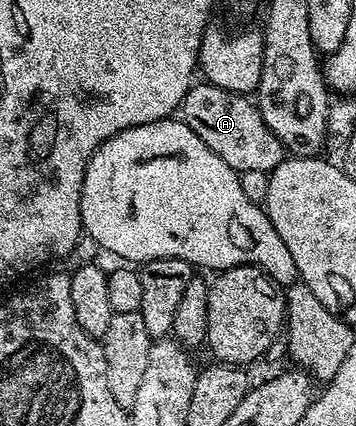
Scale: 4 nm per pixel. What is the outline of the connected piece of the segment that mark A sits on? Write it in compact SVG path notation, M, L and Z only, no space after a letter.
M197 82L183 98L179 116L238 174L247 170L270 173L275 166L279 166L279 162L287 158L283 142L279 142L271 126L263 122L263 114L259 114L256 103L248 95L234 94L208 82Z

